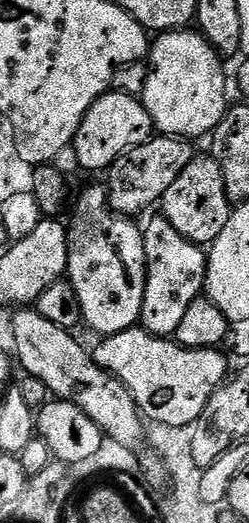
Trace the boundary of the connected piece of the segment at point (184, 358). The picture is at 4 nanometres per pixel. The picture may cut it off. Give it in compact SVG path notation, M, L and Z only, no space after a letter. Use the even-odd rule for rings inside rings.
M141 327L122 330L110 336L103 336L98 346L93 346L94 362L111 373L121 385L132 395L138 404L138 412L147 422L155 421L158 425L167 425L170 429L182 429L193 426L199 415L204 411L213 393L226 380L228 357L225 352L217 348L212 349L185 349L173 339L153 337Z

